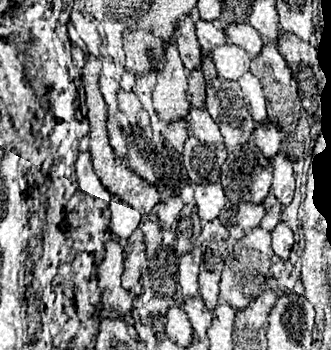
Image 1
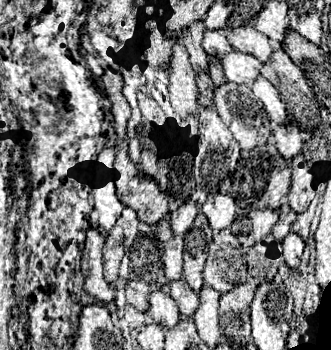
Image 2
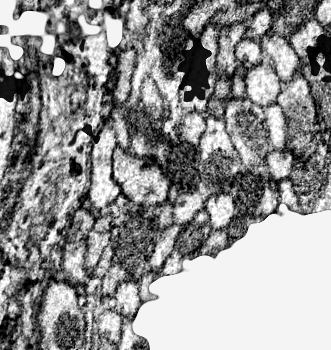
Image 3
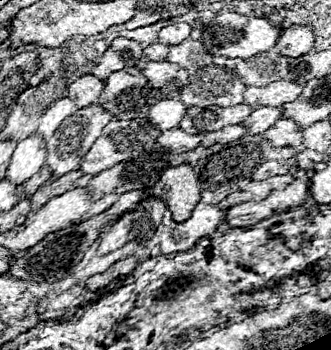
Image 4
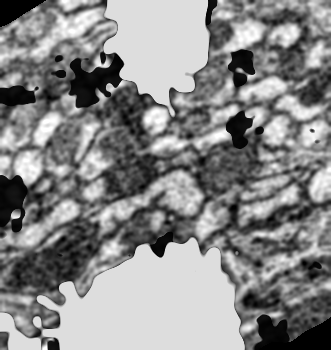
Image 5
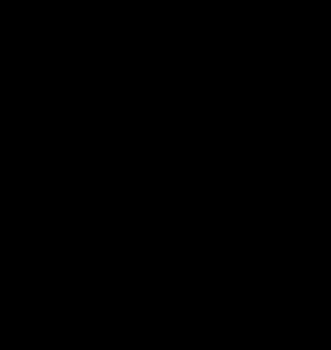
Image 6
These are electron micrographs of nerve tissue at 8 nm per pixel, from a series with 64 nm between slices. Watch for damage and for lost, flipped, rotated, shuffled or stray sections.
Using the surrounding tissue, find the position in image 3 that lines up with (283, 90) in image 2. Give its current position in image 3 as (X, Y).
(292, 125)

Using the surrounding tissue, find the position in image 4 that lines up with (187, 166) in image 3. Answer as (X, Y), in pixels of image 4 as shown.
(151, 158)

